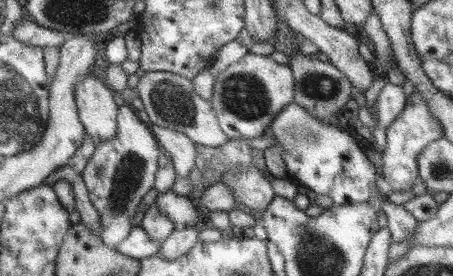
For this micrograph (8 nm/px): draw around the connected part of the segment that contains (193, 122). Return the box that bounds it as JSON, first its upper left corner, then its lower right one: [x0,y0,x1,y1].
[135,71,230,147]

